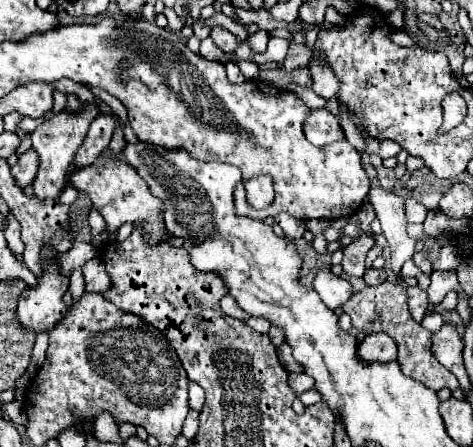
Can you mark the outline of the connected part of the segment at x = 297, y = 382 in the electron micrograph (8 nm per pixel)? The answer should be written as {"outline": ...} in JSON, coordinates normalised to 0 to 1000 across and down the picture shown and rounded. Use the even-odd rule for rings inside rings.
{"outline":[[[611,837],[611,864],[632,886],[636,877],[662,868],[662,846],[653,846],[649,837]]]}

